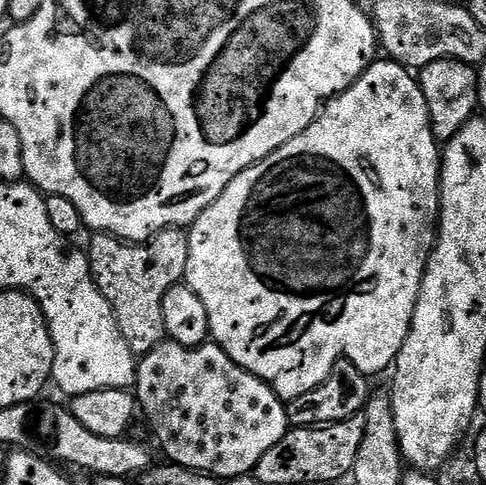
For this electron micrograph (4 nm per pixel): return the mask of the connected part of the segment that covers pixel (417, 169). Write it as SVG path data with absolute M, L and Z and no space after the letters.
M377 59L373 61L372 64L368 66L368 70L365 71L345 93L339 93L339 95L332 98L332 100L320 110L320 116L310 123L310 127L306 127L306 131L294 135L294 139L290 139L290 143L278 147L278 151L274 151L266 159L254 163L249 169L238 174L232 182L228 184L226 191L222 191L222 195L218 195L218 199L214 199L214 203L210 203L210 207L206 207L202 211L202 215L198 215L198 219L193 221L190 228L187 230L188 242L190 243L190 259L186 259L184 281L192 288L194 295L198 295L198 299L202 299L202 303L206 303L206 311L208 312L210 327L212 328L210 334L211 340L215 342L215 344L223 347L226 351L226 355L230 355L230 359L234 359L234 363L238 363L243 369L250 371L258 379L262 379L266 382L267 385L280 396L281 401L285 403L298 399L298 395L304 394L305 391L314 391L314 387L318 387L318 383L322 383L330 375L330 371L336 366L336 362L344 358L351 361L353 365L358 366L365 375L380 373L383 369L391 370L393 366L395 366L396 356L400 354L402 347L406 343L406 335L412 326L414 311L418 303L418 295L420 294L420 288L424 282L424 272L428 270L428 260L432 254L433 247L436 245L436 238L440 231L441 164L442 149L437 142L436 136L432 134L432 120L430 119L428 104L426 103L426 95L422 91L419 80L414 76L413 70L407 69L405 65L399 65L398 62L391 59Z

